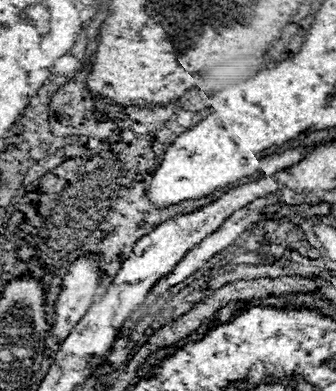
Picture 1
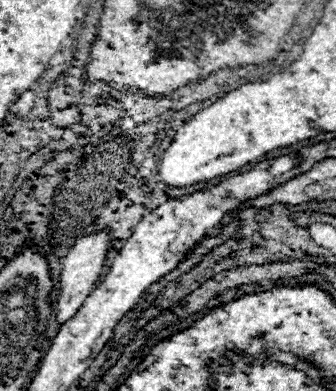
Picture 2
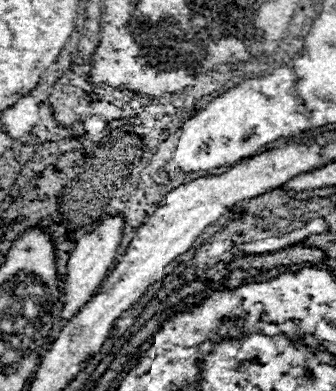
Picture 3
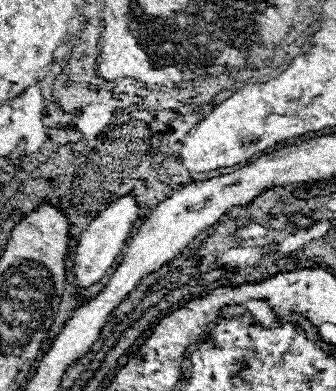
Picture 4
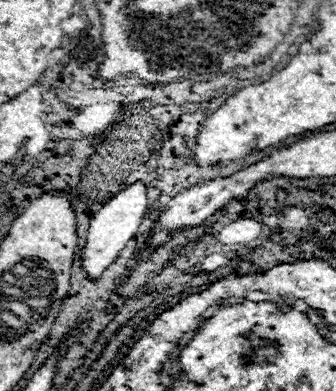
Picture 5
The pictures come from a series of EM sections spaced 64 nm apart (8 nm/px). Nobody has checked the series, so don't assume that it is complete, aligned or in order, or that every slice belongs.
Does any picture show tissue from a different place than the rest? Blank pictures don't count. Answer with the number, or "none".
none

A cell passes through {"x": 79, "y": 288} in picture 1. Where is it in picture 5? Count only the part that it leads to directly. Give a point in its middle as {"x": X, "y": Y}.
{"x": 119, "y": 221}

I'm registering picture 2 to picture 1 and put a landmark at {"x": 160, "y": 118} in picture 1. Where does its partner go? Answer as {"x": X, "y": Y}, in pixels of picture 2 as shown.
{"x": 156, "y": 112}

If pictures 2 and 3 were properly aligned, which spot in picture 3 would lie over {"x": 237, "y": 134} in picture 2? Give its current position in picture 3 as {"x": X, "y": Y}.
{"x": 238, "y": 128}

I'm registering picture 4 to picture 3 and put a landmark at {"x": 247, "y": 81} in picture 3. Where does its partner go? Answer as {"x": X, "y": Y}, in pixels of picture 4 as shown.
{"x": 246, "y": 87}

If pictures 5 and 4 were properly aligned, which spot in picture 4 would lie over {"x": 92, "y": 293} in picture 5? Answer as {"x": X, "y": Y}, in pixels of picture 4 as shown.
{"x": 92, "y": 293}

